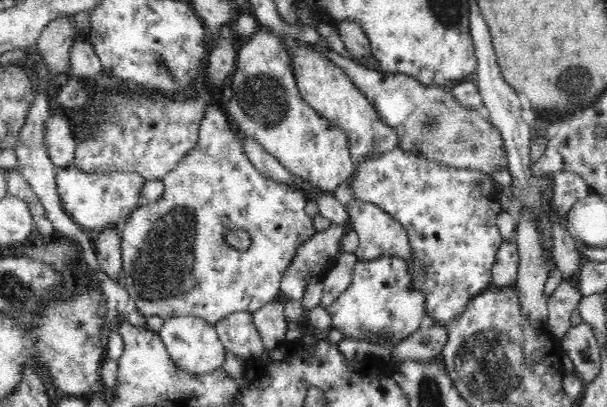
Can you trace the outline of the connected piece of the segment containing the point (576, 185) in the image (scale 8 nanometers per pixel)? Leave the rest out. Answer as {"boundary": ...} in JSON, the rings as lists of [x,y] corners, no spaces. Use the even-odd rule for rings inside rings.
{"boundary":[[[559,172],[554,176],[554,198],[551,200],[551,212],[558,212],[567,220],[572,206],[587,198],[591,191],[588,184],[576,172]]]}

